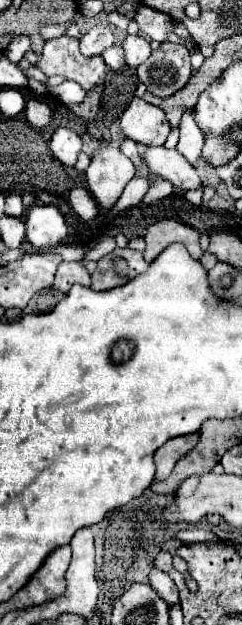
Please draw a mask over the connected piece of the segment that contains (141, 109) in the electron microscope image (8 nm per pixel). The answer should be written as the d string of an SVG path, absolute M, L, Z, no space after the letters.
M134 97L128 109L122 113L120 127L126 137L144 145L164 145L172 129L166 121L166 113L140 97Z

